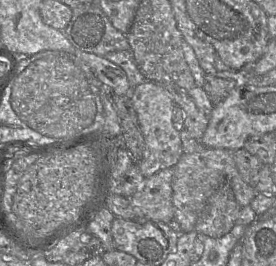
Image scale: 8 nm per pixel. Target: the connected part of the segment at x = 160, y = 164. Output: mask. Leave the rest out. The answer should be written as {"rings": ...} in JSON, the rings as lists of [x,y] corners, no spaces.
{"rings":[[[146,81],[133,87],[130,98],[145,141],[144,156],[137,163],[145,178],[165,168],[173,168],[183,154],[180,131],[173,125],[175,103],[162,84]]]}

